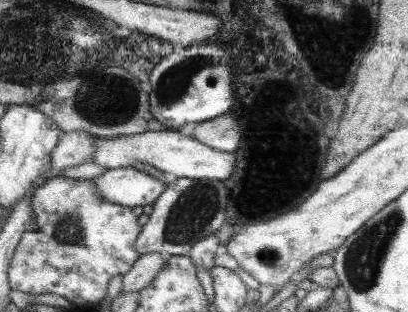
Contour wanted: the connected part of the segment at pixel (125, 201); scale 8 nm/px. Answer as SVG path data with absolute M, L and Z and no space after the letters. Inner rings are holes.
M121 167L105 171L91 179L101 191L105 201L116 202L131 208L154 204L165 193L169 178L153 178L149 173L133 167Z

